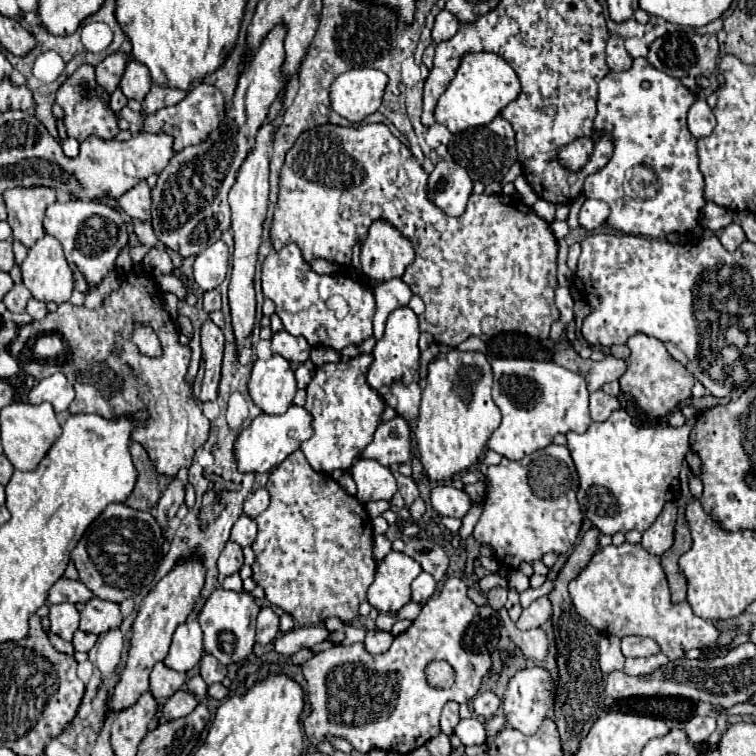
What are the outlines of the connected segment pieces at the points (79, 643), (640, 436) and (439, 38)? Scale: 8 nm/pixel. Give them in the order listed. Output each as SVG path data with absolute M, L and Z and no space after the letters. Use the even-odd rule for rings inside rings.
M76 631L74 633L74 639L72 639L72 645L74 645L74 649L76 651L84 651L84 653L88 653L92 647L94 647L94 643L96 643L96 635L92 635L92 633L84 633L84 631Z
M618 409L606 421L590 423L584 433L566 433L566 445L580 477L578 503L592 525L606 535L632 529L644 533L656 521L664 503L678 493L680 463L690 449L688 435L694 425L696 419L682 427L638 427L624 409Z
M440 11L434 19L434 27L432 27L432 41L442 43L450 37L454 37L458 31L458 19L454 19L454 15L450 15L450 11Z

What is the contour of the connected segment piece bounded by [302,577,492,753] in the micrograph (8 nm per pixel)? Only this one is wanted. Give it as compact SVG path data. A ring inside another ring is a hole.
M450 577L444 585L430 597L424 605L422 613L412 621L408 631L398 635L390 647L390 651L382 655L370 655L362 643L354 645L336 645L328 651L316 653L310 661L302 665L304 677L308 681L308 699L312 705L312 713L304 719L304 731L312 745L318 745L328 737L344 737L352 743L352 747L360 753L368 753L370 749L394 751L394 753L410 753L416 747L424 745L432 737L440 733L440 711L446 701L468 703L480 689L482 677L490 671L490 655L482 653L466 653L460 645L466 625L472 623L476 615L476 603L468 597L468 587L462 579ZM444 659L456 671L456 681L450 689L432 689L424 679L424 667L434 661Z

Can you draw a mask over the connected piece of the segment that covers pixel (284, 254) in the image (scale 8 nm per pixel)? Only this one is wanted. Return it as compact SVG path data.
M294 243L282 251L270 251L262 269L264 297L272 299L284 329L292 335L302 335L312 347L332 347L336 351L346 345L360 345L372 337L372 317L376 311L374 285L360 281L328 283L328 275L318 275L304 263L302 253Z

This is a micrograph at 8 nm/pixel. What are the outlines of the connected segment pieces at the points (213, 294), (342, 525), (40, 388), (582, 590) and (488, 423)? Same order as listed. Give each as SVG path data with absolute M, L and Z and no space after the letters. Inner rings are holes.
M218 289L206 291L204 293L204 311L210 313L210 311L216 311L216 309L220 309L220 291Z
M294 451L272 469L266 489L270 493L270 505L256 517L258 535L252 543L256 553L252 579L264 589L266 599L290 613L298 625L318 625L328 617L338 617L340 621L356 619L358 607L366 601L366 589L376 573L376 561L372 555L374 531L364 505L342 491L328 473L314 471L302 451Z
M54 373L46 379L40 379L38 385L30 389L28 399L34 405L48 401L48 403L52 403L56 413L64 413L64 411L68 411L68 405L74 399L74 387L68 383L64 373Z
M624 541L622 545L606 545L600 551L594 553L594 557L588 561L588 565L570 581L568 585L574 609L578 611L580 617L584 617L592 627L596 627L598 631L606 631L610 635L616 637L628 637L628 635L642 635L642 637L650 637L654 639L660 647L662 653L670 659L676 661L684 655L684 651L688 649L704 649L710 643L714 643L718 639L718 629L714 627L712 621L700 619L692 613L688 603L672 603L670 601L670 591L668 591L668 583L666 583L666 575L662 571L660 565L660 557L650 555L640 543L632 545L628 541Z
M452 349L430 361L414 437L424 471L432 481L450 481L456 473L468 471L482 455L486 441L502 419L490 391L492 369L484 353Z

